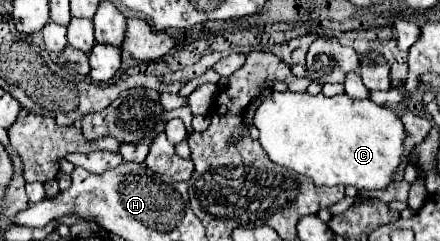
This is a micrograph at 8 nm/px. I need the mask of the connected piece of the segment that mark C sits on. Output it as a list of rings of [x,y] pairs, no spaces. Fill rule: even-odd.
[[[273,92],[255,112],[255,126],[259,128],[259,142],[267,156],[287,168],[295,170],[303,176],[309,176],[317,186],[355,186],[357,190],[383,190],[393,182],[393,174],[397,172],[403,152],[405,152],[405,126],[399,116],[387,108],[379,106],[371,100],[353,100],[347,94],[339,94],[327,98],[323,94],[295,94],[295,92]]]

